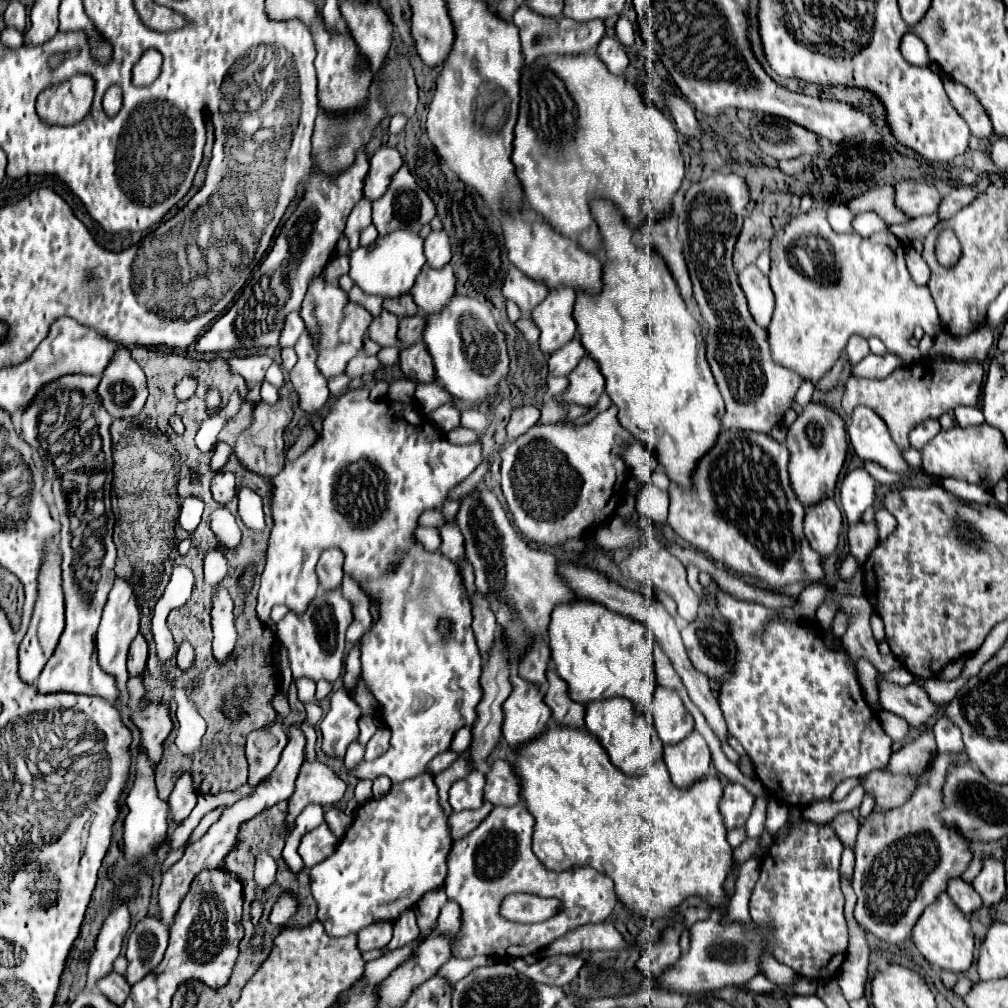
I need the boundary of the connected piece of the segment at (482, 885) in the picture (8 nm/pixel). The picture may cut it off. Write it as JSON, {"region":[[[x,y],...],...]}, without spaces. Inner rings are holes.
{"region":[[[522,802],[516,806],[496,806],[472,834],[454,842],[452,854],[448,854],[448,882],[444,882],[448,898],[456,900],[462,910],[462,926],[452,948],[454,958],[524,958],[544,950],[552,940],[580,924],[604,922],[618,904],[612,880],[588,866],[568,868],[564,872],[548,870],[532,852],[532,826],[534,818]],[[512,892],[558,898],[562,900],[564,910],[540,924],[508,922],[498,916],[498,906],[502,898]]]}

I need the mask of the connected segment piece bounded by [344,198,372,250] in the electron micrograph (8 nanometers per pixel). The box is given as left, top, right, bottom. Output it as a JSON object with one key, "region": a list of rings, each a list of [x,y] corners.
{"region":[[[362,198],[358,206],[354,206],[344,236],[348,238],[350,250],[355,250],[360,246],[360,230],[366,228],[372,222],[372,202],[368,198]]]}

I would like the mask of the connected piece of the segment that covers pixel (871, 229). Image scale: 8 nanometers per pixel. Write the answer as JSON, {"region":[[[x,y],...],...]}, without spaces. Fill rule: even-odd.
{"region":[[[862,212],[862,214],[854,216],[854,220],[852,220],[854,232],[862,238],[870,238],[872,234],[880,232],[884,226],[886,226],[884,220],[876,212]]]}

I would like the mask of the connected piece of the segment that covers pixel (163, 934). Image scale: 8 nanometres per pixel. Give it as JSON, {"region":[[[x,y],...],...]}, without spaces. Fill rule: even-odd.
{"region":[[[144,916],[130,932],[126,946],[126,980],[128,984],[134,984],[144,978],[144,974],[148,974],[154,966],[160,964],[168,946],[168,926],[162,922],[162,918]]]}

